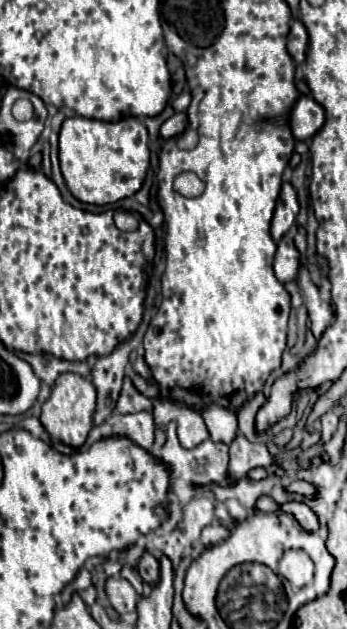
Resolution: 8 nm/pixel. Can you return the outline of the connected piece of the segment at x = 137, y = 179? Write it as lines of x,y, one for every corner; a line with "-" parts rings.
66,118
60,130
60,166
68,190
86,204
114,204
134,196
146,178
150,166
148,130
138,118
102,122
88,118

